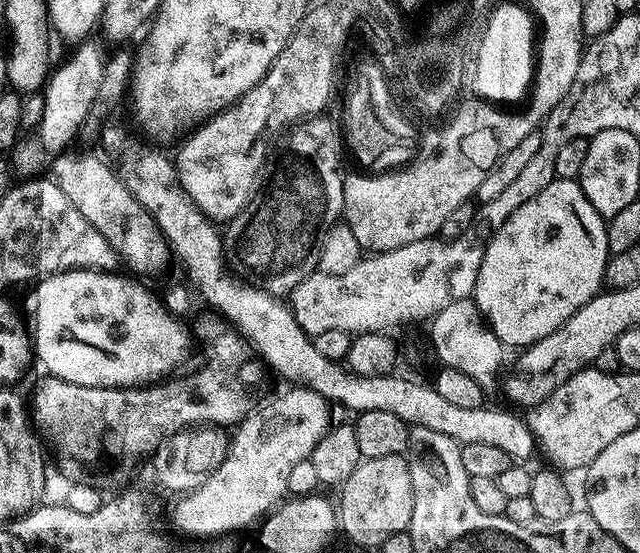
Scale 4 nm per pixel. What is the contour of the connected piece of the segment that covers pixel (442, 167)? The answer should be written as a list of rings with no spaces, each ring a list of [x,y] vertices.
[[[464,109],[461,117],[457,117],[457,125],[449,129],[449,141],[445,141],[445,157],[437,157],[437,161],[429,161],[429,165],[421,165],[421,169],[401,167],[398,173],[381,173],[378,177],[345,177],[343,187],[344,224],[349,225],[358,240],[360,248],[370,254],[387,252],[390,249],[403,248],[417,240],[440,234],[455,207],[464,200],[472,198],[477,188],[485,181],[485,176],[492,169],[498,168],[506,151],[514,149],[519,139],[534,128],[529,117],[513,117],[504,113],[501,117],[493,117],[487,109]]]

